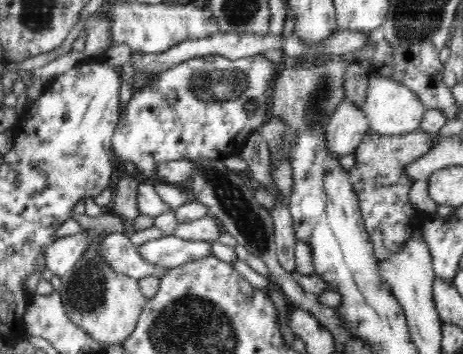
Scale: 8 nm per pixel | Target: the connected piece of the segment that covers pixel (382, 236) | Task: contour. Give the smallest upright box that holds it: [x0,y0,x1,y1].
[348,129,435,262]

